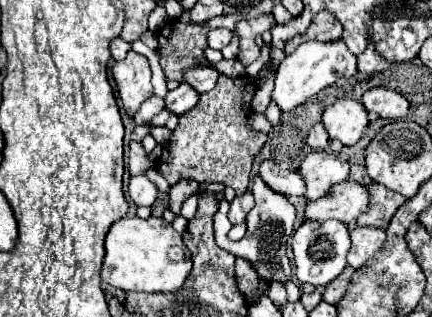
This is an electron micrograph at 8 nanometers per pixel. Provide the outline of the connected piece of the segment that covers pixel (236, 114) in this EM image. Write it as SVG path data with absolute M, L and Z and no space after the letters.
M224 77L218 79L218 85L200 95L196 107L180 115L180 123L172 133L172 141L164 145L162 157L156 161L156 169L170 183L182 179L194 179L200 183L222 183L232 187L236 195L250 185L252 161L260 153L266 135L252 131L248 125L248 115L252 111L250 101L256 91L256 81L252 77Z

